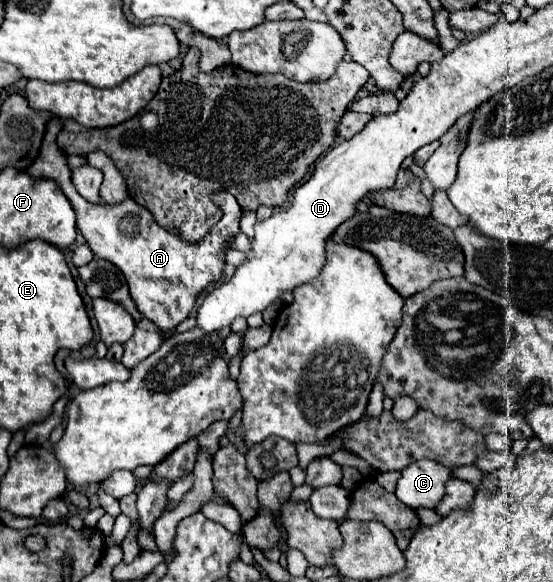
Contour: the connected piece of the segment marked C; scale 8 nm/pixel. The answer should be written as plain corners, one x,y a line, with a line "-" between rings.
416,460
402,470
396,486
396,498
408,508
436,508
446,494
446,482
452,470
434,460

